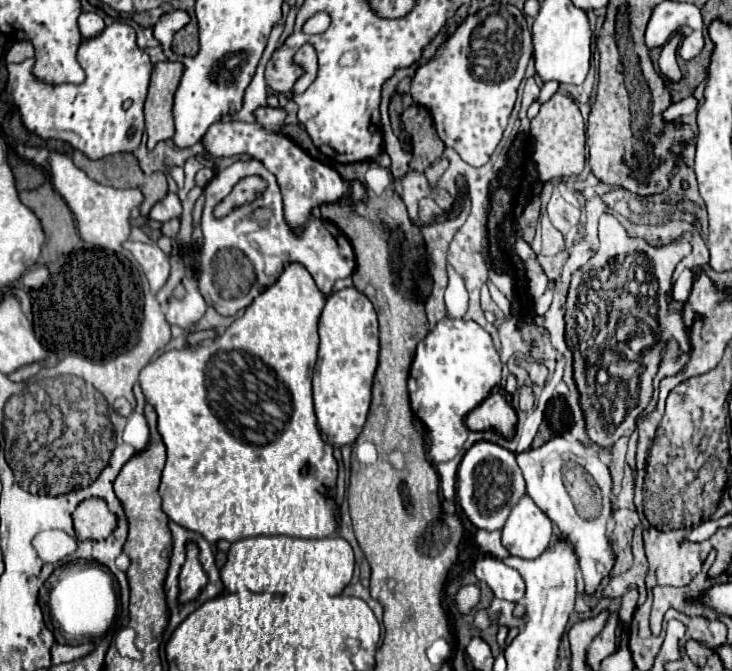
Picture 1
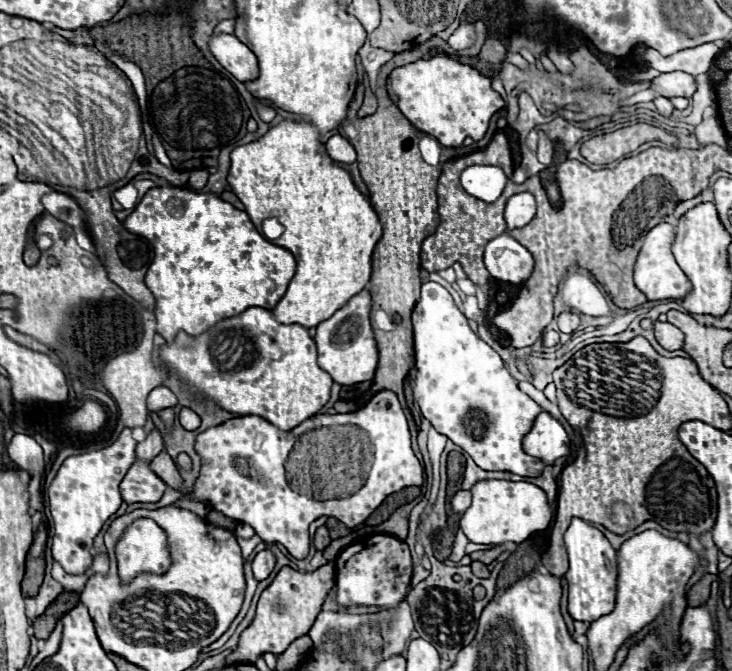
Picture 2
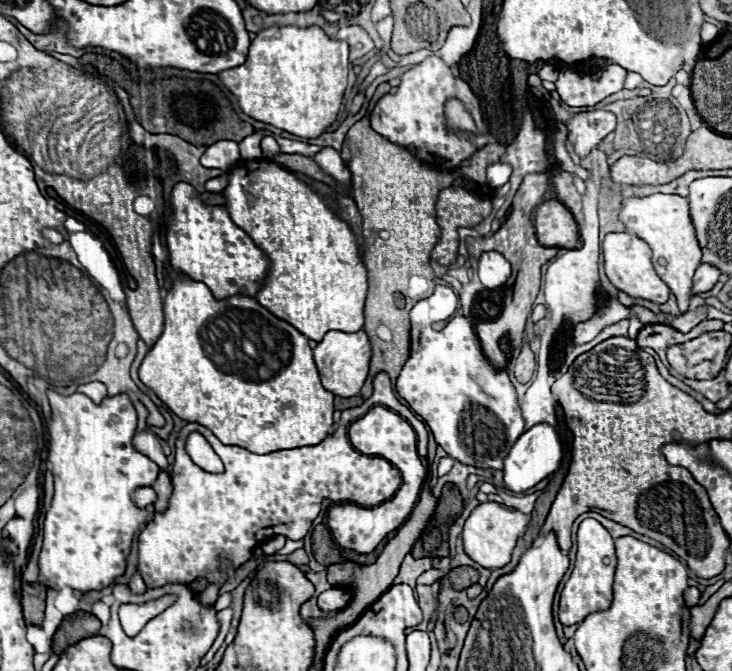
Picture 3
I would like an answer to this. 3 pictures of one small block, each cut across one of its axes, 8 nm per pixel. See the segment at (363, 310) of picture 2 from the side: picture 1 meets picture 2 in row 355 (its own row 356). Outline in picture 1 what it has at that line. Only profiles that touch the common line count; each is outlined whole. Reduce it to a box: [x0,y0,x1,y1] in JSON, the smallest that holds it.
[314,286,378,448]

